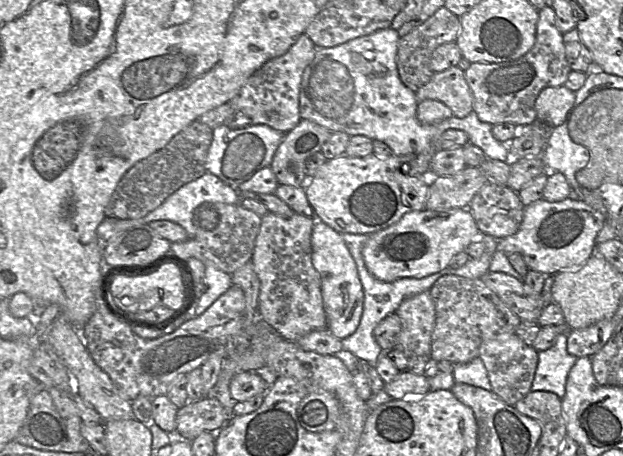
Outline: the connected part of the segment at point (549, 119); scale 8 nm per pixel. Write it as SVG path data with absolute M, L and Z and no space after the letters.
M564 85L544 88L535 101L537 120L549 127L561 125L575 102L575 92Z

